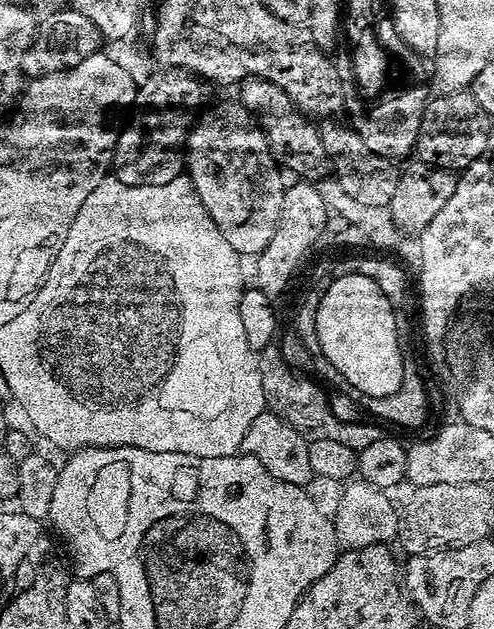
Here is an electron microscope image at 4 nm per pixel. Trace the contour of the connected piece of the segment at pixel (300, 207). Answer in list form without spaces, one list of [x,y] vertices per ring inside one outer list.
[[[297,179],[292,183],[289,183],[285,187],[284,193],[282,194],[282,211],[278,213],[278,230],[274,230],[274,238],[270,238],[266,250],[262,250],[254,260],[254,264],[256,264],[256,280],[254,280],[254,286],[258,290],[262,290],[262,294],[273,298],[279,298],[287,290],[288,283],[292,280],[292,275],[299,270],[300,263],[308,256],[308,251],[313,251],[316,248],[318,234],[322,234],[322,226],[326,226],[330,215],[330,210],[322,198],[319,187],[315,183],[302,179]]]

